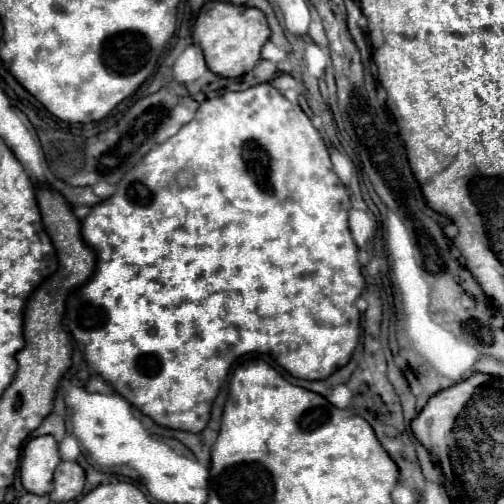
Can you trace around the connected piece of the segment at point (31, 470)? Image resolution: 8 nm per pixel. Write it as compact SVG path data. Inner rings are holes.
M52 436L32 438L22 452L20 462L20 482L22 486L36 494L46 496L52 492L52 474L60 462L58 444Z

